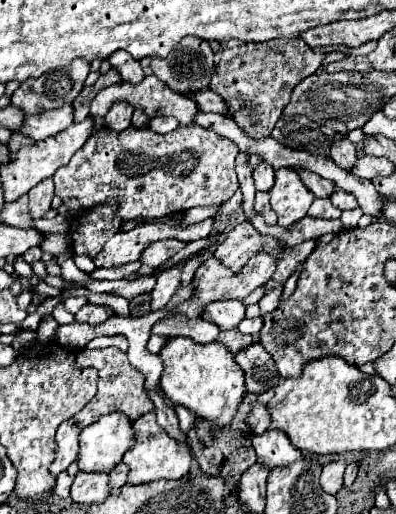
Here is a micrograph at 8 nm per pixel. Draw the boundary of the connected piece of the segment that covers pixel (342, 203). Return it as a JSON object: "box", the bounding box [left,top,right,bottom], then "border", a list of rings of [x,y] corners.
{"box":[330,189,358,209],"border":[[[334,189],[334,195],[330,195],[330,201],[334,203],[334,207],[338,207],[338,209],[354,209],[354,207],[358,207],[358,203],[356,203],[356,197],[352,195],[352,193],[348,193],[348,191],[344,191],[344,189]]]}

